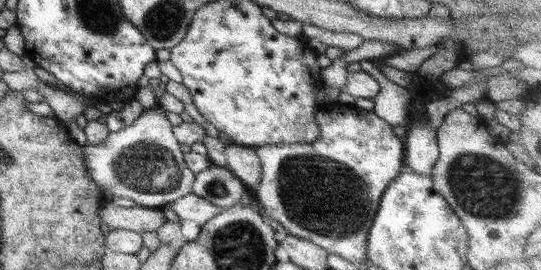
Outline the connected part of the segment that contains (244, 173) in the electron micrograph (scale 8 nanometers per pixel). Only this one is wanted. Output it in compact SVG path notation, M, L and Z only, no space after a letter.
M232 144L226 147L224 153L227 169L249 190L255 189L262 177L262 166L254 148Z

